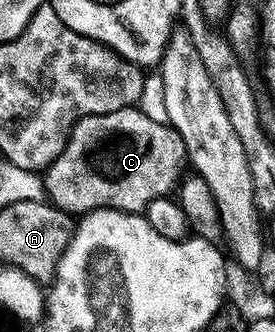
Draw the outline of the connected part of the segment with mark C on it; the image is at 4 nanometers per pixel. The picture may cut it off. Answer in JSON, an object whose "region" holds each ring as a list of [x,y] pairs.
{"region":[[[129,107],[82,117],[77,125],[72,126],[62,155],[58,155],[58,159],[48,166],[43,178],[51,204],[69,215],[83,215],[92,209],[117,209],[123,213],[143,214],[154,199],[169,196],[180,185],[185,176],[184,167],[186,169],[188,164],[186,144],[178,130],[168,123],[148,119],[139,107]]]}

